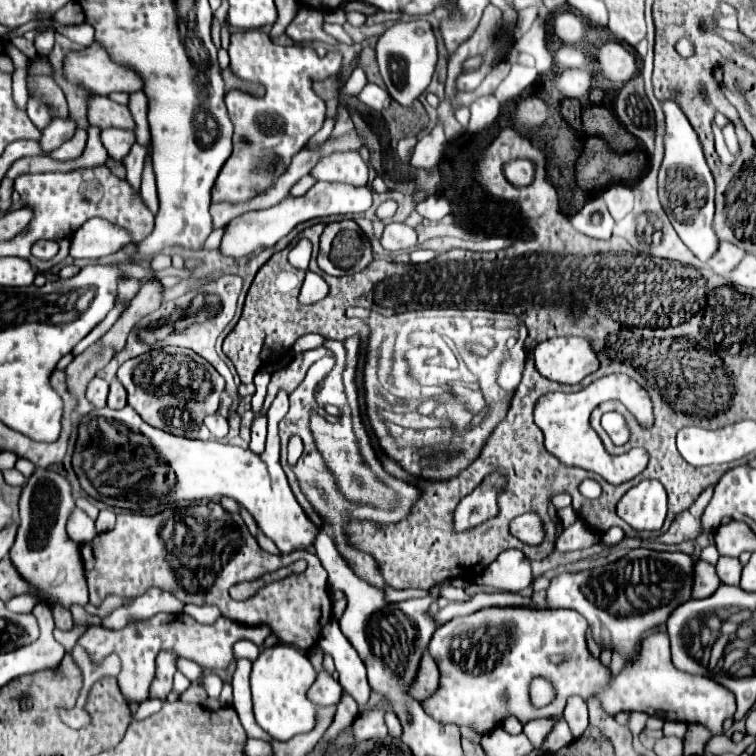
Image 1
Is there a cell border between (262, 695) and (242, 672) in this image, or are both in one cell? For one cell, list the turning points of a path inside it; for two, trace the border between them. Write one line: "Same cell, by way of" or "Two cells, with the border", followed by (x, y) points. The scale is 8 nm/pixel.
Two cells, with the border (253, 663), (253, 669), (251, 670), (251, 692), (254, 717), (257, 724), (267, 734), (270, 734), (274, 740)

